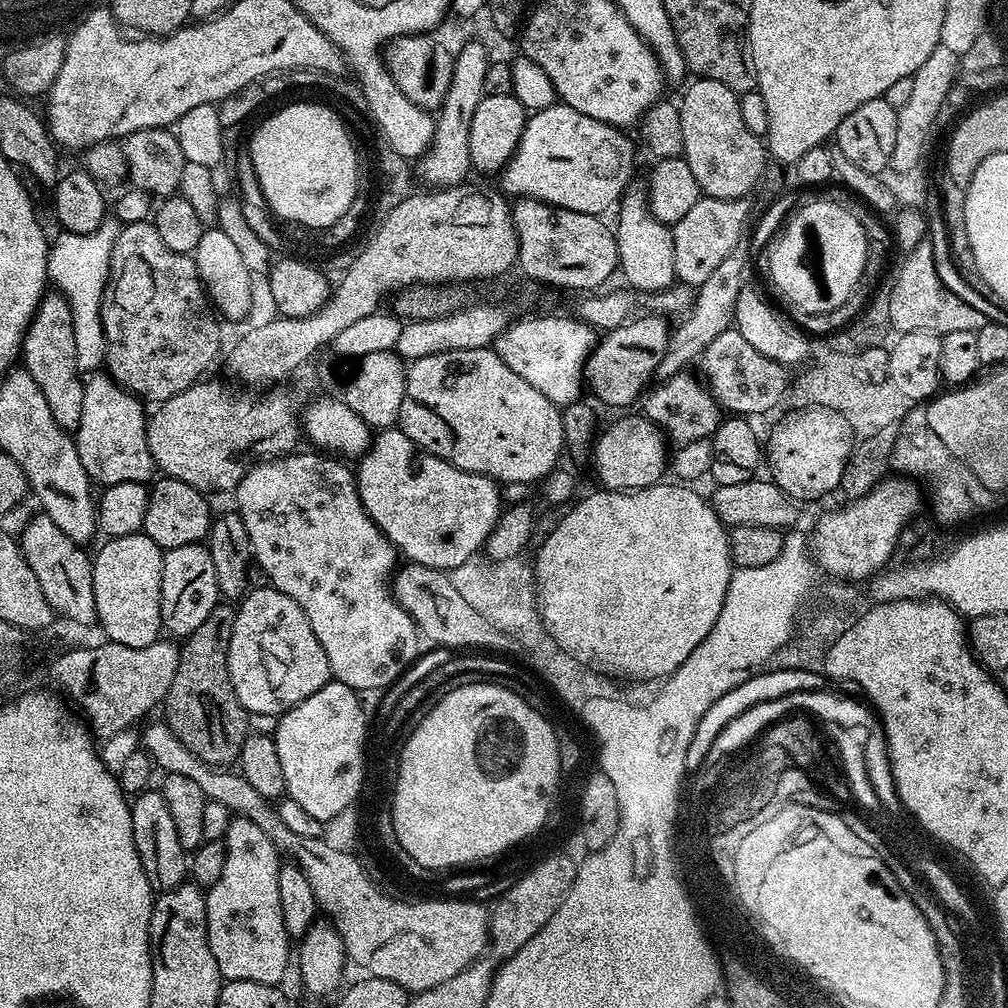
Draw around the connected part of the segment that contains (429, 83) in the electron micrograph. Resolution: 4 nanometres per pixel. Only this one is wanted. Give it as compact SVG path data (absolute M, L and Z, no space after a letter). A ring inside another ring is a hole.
M408 33L389 41L382 52L384 65L398 91L425 110L439 109L450 90L450 78L454 78L453 49L446 48L434 37L429 33Z

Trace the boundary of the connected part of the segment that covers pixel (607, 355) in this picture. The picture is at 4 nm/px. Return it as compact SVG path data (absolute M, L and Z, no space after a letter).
M663 315L640 316L629 319L618 327L605 331L588 357L586 365L586 388L604 404L612 408L624 408L641 399L656 374L656 367L668 350L670 324Z

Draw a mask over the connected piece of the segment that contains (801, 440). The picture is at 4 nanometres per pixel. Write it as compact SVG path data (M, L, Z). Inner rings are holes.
M809 404L807 408L793 408L783 413L785 416L777 422L766 436L766 468L769 468L772 483L793 501L816 500L827 492L837 491L840 488L840 479L846 470L846 462L850 458L854 447L854 433L850 422L838 414L838 410L830 410L826 406Z

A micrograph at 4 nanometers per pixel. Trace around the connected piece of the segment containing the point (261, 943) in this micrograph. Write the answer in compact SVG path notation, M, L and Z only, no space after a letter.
M244 816L230 821L222 843L226 850L222 878L206 892L210 954L214 954L225 981L279 985L288 968L290 944L286 922L282 922L282 901L278 898L281 853L277 852L274 842L262 834L262 829Z

